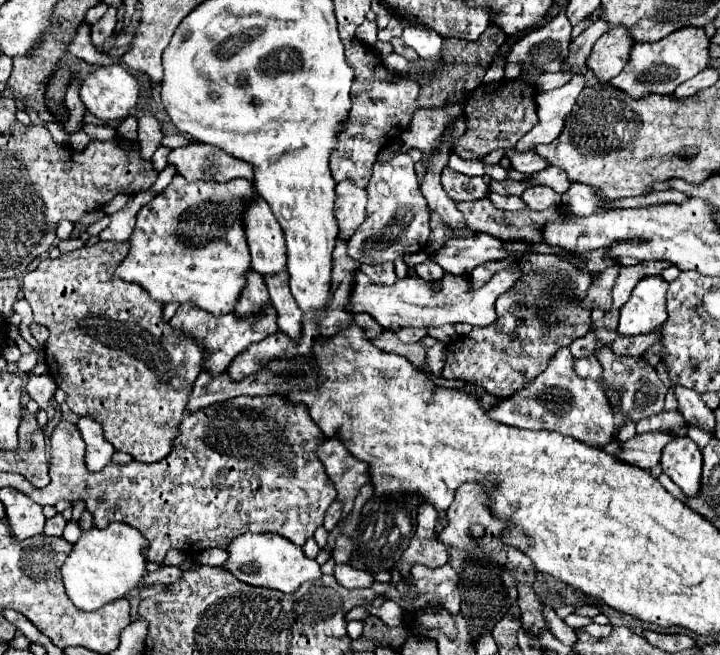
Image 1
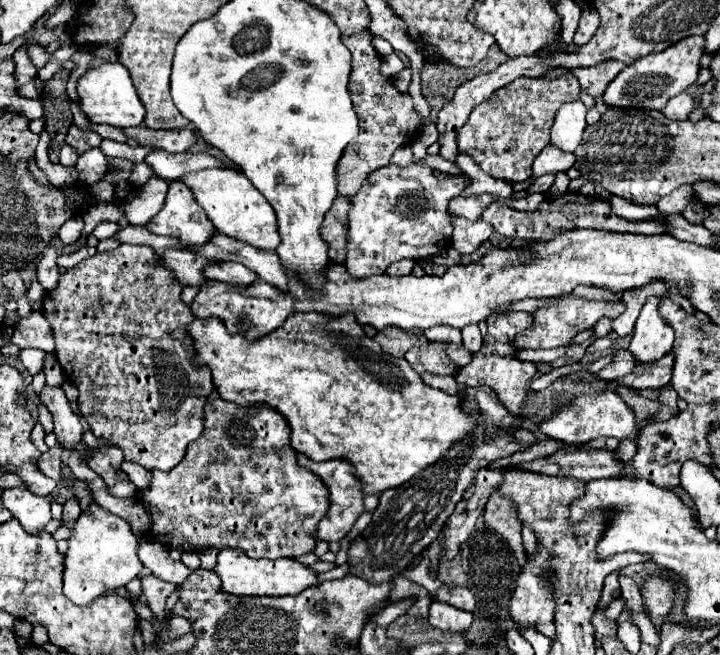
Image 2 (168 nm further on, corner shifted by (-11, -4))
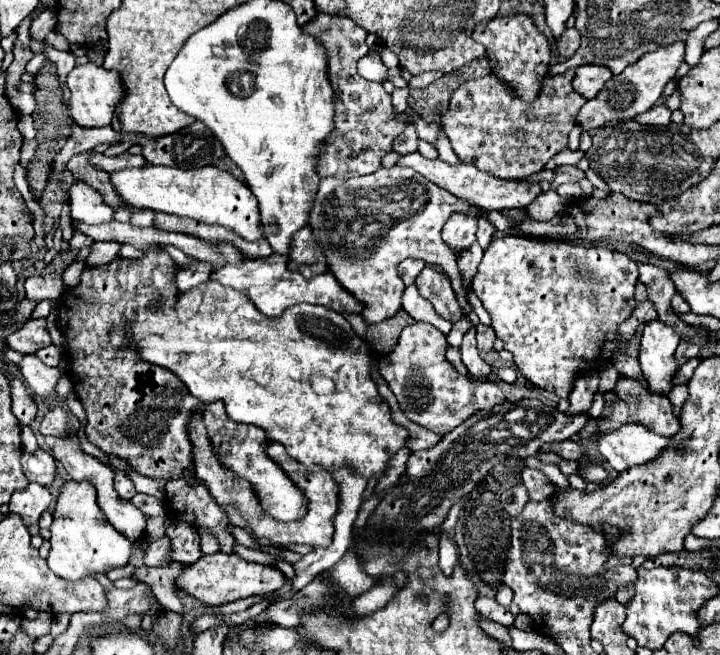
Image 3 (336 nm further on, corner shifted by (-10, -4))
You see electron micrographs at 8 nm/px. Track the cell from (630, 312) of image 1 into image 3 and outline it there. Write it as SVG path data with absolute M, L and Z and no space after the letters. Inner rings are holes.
M650 320L642 326L638 362L650 388L660 394L670 392L670 380L676 374L674 352L680 344L680 336L660 320Z

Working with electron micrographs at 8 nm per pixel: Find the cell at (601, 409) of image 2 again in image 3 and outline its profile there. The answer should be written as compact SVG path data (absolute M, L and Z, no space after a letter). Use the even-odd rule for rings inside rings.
M628 422L608 432L594 434L602 458L618 472L634 464L646 464L668 446L668 438L654 434L640 422Z

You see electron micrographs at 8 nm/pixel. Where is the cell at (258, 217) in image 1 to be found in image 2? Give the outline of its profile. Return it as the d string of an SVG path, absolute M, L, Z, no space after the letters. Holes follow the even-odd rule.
M209 168L185 174L179 178L179 182L185 182L187 188L191 188L197 204L203 206L207 218L211 220L211 224L215 224L217 232L247 242L261 250L275 250L279 246L277 220L273 208L241 172L235 172L231 168Z

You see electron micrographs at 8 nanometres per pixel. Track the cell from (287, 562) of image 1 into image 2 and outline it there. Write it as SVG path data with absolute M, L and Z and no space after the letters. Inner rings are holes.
M231 548L219 552L213 570L221 578L221 590L235 596L287 596L287 594L303 592L305 588L317 582L317 574L293 558L253 560L245 556L243 550L231 550Z

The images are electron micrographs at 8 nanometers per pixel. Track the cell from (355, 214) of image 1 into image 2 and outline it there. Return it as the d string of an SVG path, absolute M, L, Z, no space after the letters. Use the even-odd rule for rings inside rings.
M337 196L335 204L329 208L325 220L323 220L323 240L327 240L329 244L329 256L331 262L335 264L343 264L345 262L345 234L347 234L347 212L349 212L351 202L347 200L347 196Z

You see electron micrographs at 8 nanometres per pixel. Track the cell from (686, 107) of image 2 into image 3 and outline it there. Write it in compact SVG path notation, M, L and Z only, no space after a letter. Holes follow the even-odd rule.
M656 104L654 108L650 108L646 114L636 118L640 124L648 124L648 126L666 126L672 120L672 110L666 104Z

